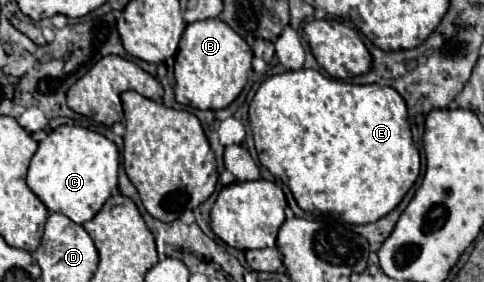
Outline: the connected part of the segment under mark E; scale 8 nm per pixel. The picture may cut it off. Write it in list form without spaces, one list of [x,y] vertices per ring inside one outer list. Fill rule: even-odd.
[[[314,69],[284,71],[268,77],[256,91],[249,104],[249,125],[258,161],[276,181],[288,177],[298,207],[316,217],[336,215],[354,225],[374,223],[404,199],[420,175],[420,152],[412,141],[406,103],[392,87],[344,83]]]

